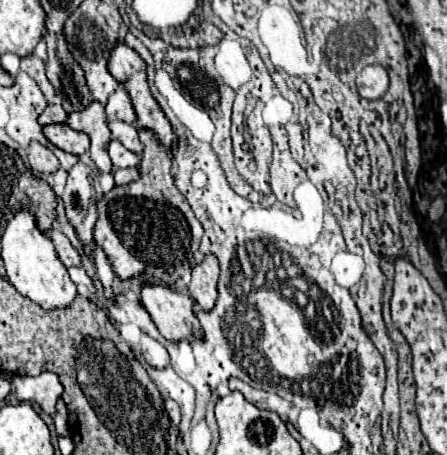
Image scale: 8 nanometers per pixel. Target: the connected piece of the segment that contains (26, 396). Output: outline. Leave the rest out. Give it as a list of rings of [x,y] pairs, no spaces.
[[[41,373],[37,377],[29,375],[15,375],[15,397],[19,401],[35,401],[45,413],[55,413],[55,403],[63,393],[63,385],[55,373]]]

